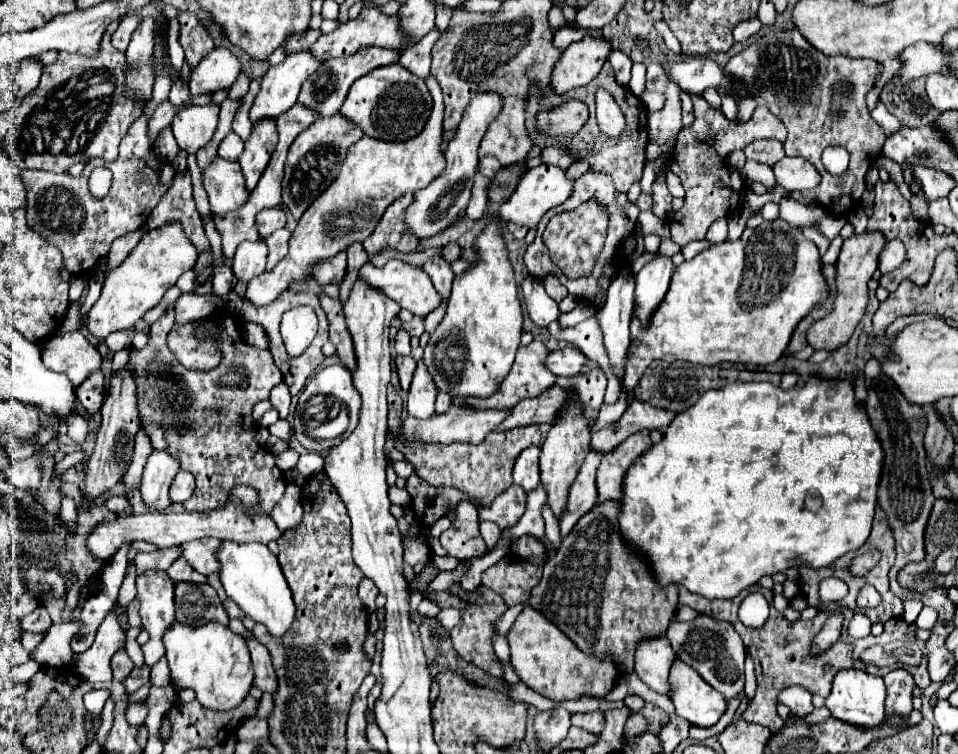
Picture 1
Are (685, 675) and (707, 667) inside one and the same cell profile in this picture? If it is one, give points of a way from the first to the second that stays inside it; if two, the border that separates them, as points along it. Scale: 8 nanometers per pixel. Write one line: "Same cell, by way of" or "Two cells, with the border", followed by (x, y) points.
Two cells, with the border (676, 656), (688, 665), (691, 665), (692, 669), (695, 669), (706, 683), (709, 683), (716, 691), (719, 691), (724, 696), (728, 705)

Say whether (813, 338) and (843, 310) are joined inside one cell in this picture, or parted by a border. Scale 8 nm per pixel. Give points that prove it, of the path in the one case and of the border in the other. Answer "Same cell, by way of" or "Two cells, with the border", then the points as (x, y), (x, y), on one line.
Same cell, by way of (826, 327)

